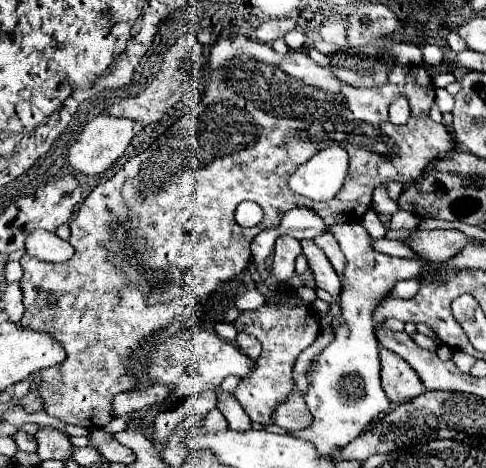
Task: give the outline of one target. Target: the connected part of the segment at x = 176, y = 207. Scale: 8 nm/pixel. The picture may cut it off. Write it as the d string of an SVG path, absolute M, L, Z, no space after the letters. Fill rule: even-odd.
M223 37L217 39L217 43L211 49L211 57L209 57L209 65L211 65L211 77L205 83L203 89L203 97L181 97L181 101L177 101L177 105L173 105L171 109L165 111L165 117L161 117L161 121L157 121L157 143L153 143L153 147L147 147L143 153L133 155L111 179L107 179L105 183L97 185L89 197L83 201L83 205L79 207L77 217L71 221L71 239L69 243L75 247L75 255L65 261L65 263L45 263L39 261L35 257L25 255L19 263L23 267L23 279L21 279L21 291L23 291L23 305L25 305L25 315L21 319L21 327L25 329L33 329L33 331L41 331L51 335L63 349L65 349L65 361L49 367L49 369L41 369L41 385L39 385L39 399L43 401L43 411L51 417L61 419L63 423L69 425L81 425L87 429L99 429L103 425L107 425L113 419L111 413L111 401L117 393L121 391L129 391L135 387L137 379L135 375L129 375L127 371L127 361L129 355L141 345L143 339L147 339L149 335L153 335L153 331L159 331L163 327L169 327L173 323L173 317L177 317L189 303L205 303L205 299L215 291L215 287L223 281L229 281L233 277L237 277L239 273L245 271L245 267L251 263L253 253L251 253L251 241L255 239L255 235L265 229L271 227L275 223L279 223L279 215L285 213L287 209L293 207L309 207L315 209L315 213L325 221L327 227L335 225L335 223L359 223L363 217L359 217L361 213L367 211L367 207L371 207L373 191L375 187L383 185L385 181L399 181L399 183L413 183L423 169L427 167L429 161L443 157L443 153L449 153L455 149L455 141L451 139L451 135L447 133L447 127L441 123L435 123L429 117L429 109L435 103L435 85L427 73L427 69L419 67L419 65L409 65L409 67L395 67L389 73L389 83L387 87L373 87L373 89L357 89L357 87L345 87L341 85L333 73L327 67L317 65L305 51L289 51L287 55L281 55L277 51L271 49L271 45L261 43L261 41L253 41L249 37ZM399 93L405 93L409 97L409 105L411 105L411 119L405 125L393 125L389 123L389 115L387 115L387 107L393 101L393 97L397 97ZM329 145L341 145L345 147L345 151L349 153L349 173L345 179L345 185L341 187L341 191L335 195L335 199L331 199L329 203L315 203L311 199L299 197L295 195L289 187L287 187L287 179L289 175L295 171L295 159L311 159L311 155L315 155L317 151L329 147ZM241 201L255 201L265 217L259 225L255 225L253 229L245 229L239 227L235 223L235 207ZM53 293L57 297L57 305L55 307L47 307L45 299L47 295Z

